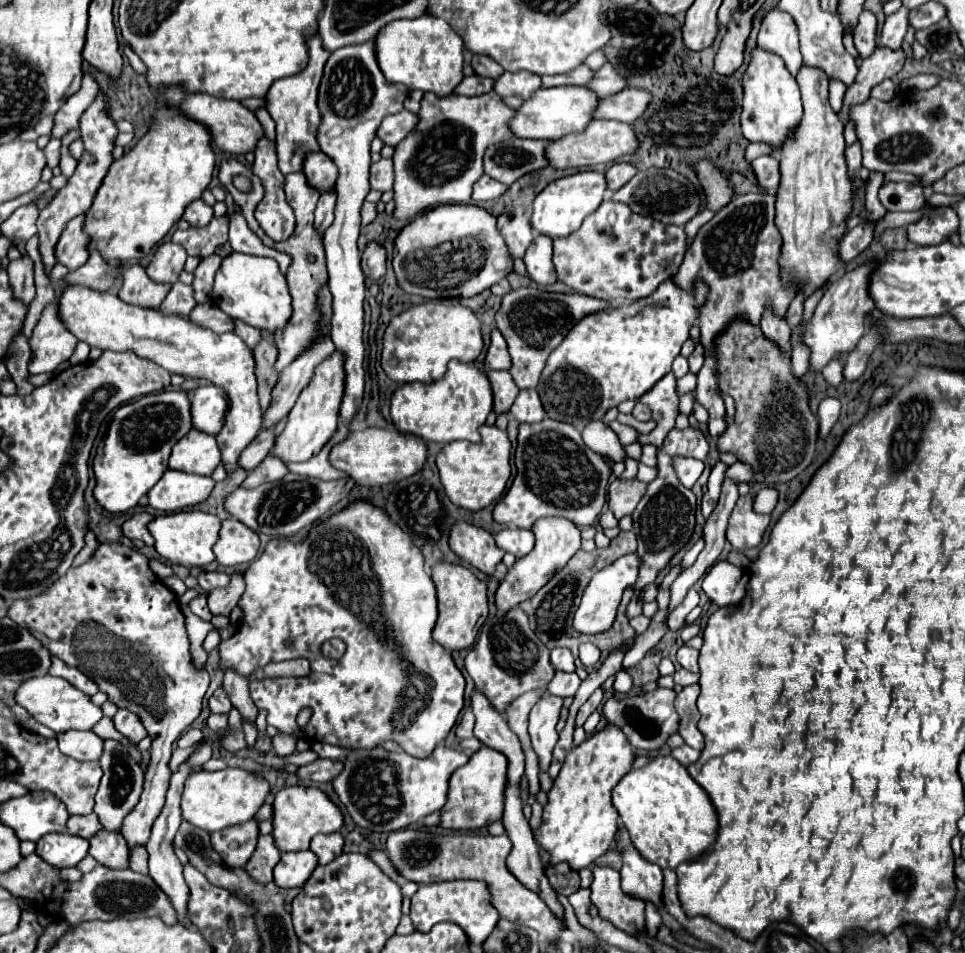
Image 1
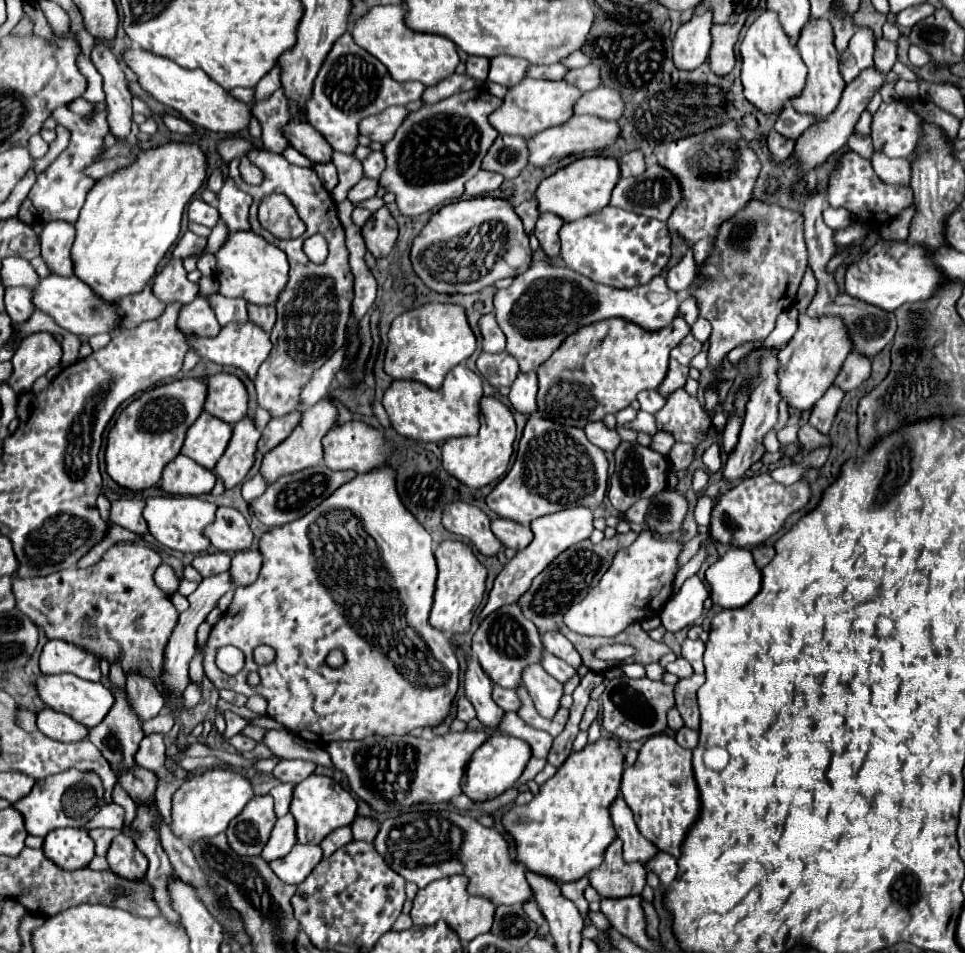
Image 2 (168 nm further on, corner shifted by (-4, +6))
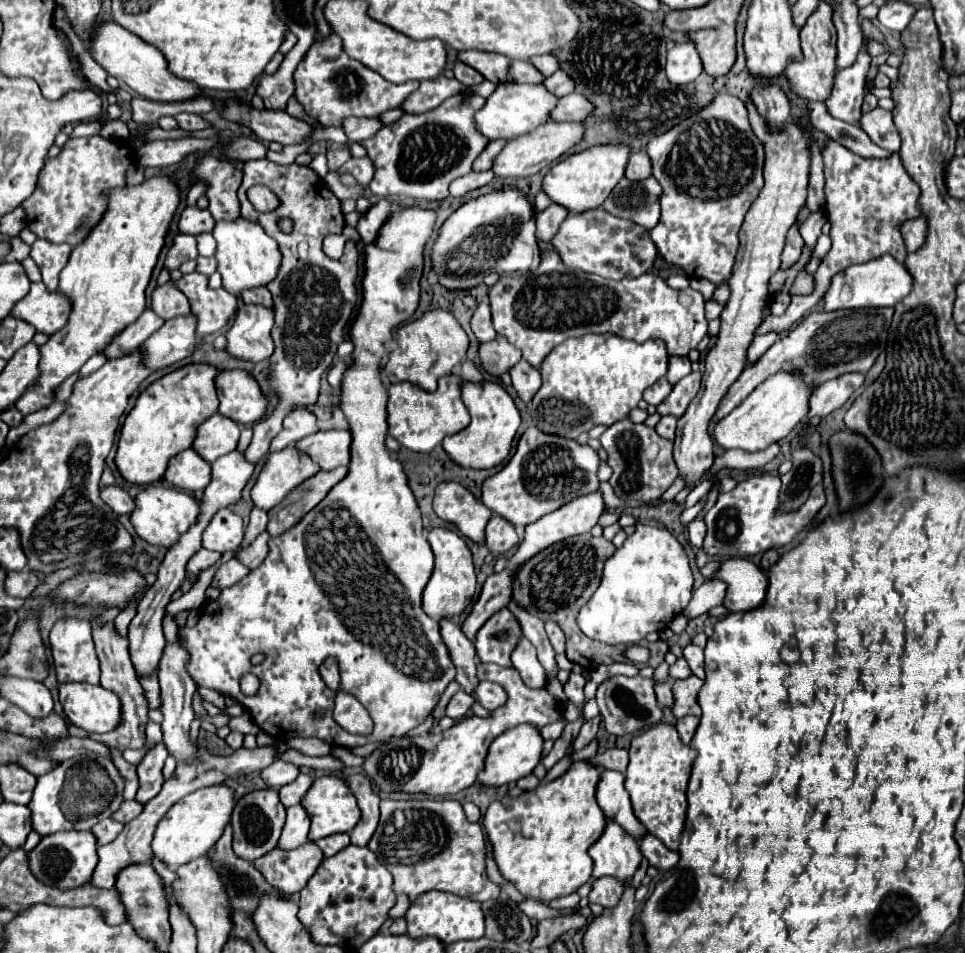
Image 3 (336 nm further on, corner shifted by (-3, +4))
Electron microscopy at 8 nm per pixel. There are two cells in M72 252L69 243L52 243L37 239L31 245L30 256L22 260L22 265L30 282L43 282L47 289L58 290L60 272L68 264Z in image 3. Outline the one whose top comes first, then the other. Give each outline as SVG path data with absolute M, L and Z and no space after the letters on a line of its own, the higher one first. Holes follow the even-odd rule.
M37 239L31 245L30 257L41 269L42 282L47 289L58 290L60 272L68 264L72 252L69 243L52 243L46 239Z
M26 257L21 263L28 274L28 278L30 278L30 282L42 282L41 269L32 257Z

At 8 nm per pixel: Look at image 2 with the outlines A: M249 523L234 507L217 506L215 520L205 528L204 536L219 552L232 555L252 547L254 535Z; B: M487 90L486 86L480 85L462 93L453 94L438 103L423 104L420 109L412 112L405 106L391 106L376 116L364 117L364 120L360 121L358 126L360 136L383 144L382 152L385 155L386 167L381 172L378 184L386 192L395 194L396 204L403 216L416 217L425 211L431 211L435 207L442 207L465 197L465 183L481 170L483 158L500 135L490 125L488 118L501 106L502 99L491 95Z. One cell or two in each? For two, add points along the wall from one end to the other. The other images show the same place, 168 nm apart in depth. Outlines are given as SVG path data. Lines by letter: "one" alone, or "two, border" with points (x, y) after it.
A: one
B: two, border (409, 111), (393, 136), (383, 144)

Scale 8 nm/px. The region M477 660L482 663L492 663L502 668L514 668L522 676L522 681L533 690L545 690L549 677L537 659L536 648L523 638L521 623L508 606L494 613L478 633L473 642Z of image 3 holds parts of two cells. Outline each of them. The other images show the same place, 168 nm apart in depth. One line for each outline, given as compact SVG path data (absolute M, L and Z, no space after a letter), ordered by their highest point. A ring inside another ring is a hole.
M508 606L494 613L473 642L477 660L502 668L513 668L511 656L523 639L521 623Z
M523 638L515 652L512 652L511 661L513 668L520 673L522 681L533 690L545 690L549 677L537 659L536 648Z

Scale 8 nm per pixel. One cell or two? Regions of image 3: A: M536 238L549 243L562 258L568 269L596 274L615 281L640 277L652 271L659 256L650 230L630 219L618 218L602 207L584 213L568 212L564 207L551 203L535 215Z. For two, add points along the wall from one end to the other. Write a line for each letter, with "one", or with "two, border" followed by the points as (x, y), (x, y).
A: two, border (569, 212), (551, 238), (550, 244)

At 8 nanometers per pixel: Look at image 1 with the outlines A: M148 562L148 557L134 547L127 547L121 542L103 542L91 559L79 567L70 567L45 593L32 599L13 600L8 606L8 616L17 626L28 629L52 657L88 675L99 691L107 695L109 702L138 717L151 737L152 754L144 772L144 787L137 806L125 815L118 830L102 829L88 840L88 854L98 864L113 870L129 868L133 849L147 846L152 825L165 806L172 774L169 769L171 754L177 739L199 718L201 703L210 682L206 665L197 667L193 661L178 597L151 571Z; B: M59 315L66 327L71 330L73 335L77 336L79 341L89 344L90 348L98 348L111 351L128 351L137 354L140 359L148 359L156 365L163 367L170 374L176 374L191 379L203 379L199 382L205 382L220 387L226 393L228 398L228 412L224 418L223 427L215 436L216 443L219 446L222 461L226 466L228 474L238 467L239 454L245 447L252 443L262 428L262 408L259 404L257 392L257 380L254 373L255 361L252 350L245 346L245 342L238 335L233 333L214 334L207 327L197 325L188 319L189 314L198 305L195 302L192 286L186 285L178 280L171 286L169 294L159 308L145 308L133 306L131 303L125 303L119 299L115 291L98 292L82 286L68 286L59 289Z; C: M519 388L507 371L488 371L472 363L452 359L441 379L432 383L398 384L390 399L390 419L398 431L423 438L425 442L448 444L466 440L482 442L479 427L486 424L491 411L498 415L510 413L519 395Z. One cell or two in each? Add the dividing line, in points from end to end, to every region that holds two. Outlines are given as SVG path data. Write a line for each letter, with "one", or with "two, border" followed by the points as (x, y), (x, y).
A: two, border (118, 829), (127, 843), (127, 849), (130, 852)
B: two, border (157, 308), (165, 313), (176, 313), (187, 317)
C: two, border (486, 370), (488, 381), (492, 388), (492, 407), (494, 409)

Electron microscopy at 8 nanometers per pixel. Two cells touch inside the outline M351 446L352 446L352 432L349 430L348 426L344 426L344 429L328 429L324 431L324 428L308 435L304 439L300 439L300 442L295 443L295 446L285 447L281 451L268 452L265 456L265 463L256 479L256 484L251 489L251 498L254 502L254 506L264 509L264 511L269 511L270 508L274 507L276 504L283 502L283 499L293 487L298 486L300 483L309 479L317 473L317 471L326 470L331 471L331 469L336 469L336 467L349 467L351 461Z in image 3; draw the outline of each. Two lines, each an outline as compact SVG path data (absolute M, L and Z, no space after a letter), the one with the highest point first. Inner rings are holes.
M344 426L344 429L328 429L324 431L324 428L308 435L304 439L300 439L300 442L295 443L297 449L308 453L308 456L312 458L314 463L318 464L321 470L331 471L336 467L349 467L351 461L351 446L352 446L352 432L348 426Z
M296 446L285 447L281 451L268 452L265 463L251 489L254 506L269 511L283 499L293 487L321 471L308 453Z

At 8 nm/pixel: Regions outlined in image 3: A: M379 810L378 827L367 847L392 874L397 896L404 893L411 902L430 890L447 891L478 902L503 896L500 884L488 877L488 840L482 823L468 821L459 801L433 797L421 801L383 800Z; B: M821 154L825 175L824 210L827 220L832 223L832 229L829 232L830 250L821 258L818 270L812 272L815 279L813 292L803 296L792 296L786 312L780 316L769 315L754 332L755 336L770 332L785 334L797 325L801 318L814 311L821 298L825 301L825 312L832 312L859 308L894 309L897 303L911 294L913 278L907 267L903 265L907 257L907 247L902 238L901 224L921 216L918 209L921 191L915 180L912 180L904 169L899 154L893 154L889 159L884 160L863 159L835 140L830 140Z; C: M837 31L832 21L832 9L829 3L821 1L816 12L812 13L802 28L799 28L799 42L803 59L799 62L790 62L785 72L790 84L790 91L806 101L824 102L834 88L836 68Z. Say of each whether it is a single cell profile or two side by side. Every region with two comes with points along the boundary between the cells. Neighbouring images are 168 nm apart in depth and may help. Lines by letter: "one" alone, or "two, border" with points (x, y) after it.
A: one
B: two, border (902, 264), (888, 253), (852, 264), (831, 279), (823, 297)
C: one

